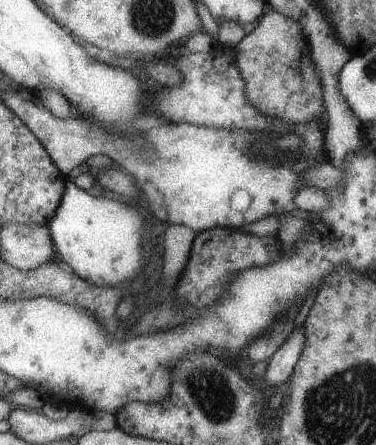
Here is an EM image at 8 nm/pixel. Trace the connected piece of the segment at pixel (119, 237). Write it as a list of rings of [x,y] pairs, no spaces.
[[[69,181],[65,186],[64,195],[60,199],[60,205],[57,206],[56,214],[45,223],[45,226],[52,232],[59,262],[65,263],[81,279],[91,281],[95,285],[115,285],[115,283],[131,277],[137,271],[139,261],[141,261],[139,249],[137,249],[139,247],[141,219],[131,209],[123,211],[117,203],[119,201],[91,196],[87,191],[79,189],[73,182]]]

